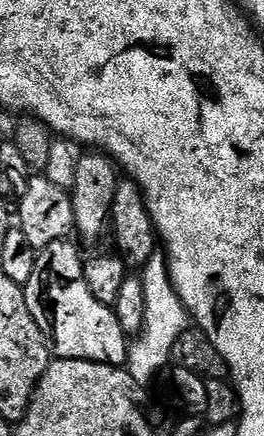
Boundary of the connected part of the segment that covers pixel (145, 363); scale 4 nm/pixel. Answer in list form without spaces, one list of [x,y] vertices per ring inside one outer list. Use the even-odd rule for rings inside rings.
[[[156,253],[143,266],[141,278],[145,293],[144,327],[134,342],[130,344],[125,369],[133,377],[133,381],[150,385],[170,363],[173,363],[177,341],[181,337],[181,333],[189,330],[189,316],[187,306],[181,301],[181,297],[173,285],[166,258],[162,254]]]

